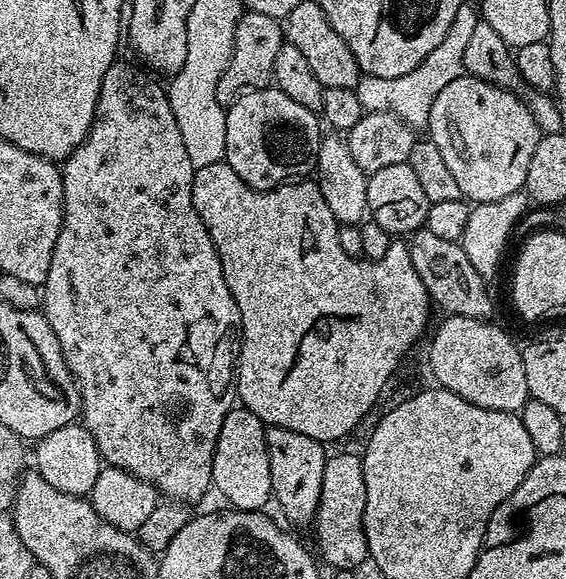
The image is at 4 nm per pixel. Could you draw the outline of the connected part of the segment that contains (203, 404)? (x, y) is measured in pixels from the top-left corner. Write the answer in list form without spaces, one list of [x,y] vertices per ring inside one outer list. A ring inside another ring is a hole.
[[[116,61],[108,73],[104,73],[104,81],[94,100],[94,122],[90,125],[90,131],[69,159],[61,164],[64,218],[60,237],[56,237],[56,249],[52,249],[48,277],[40,288],[40,307],[48,325],[52,325],[52,333],[56,333],[56,341],[60,341],[68,369],[74,374],[82,393],[80,419],[92,433],[99,455],[109,466],[124,469],[151,483],[159,496],[194,505],[206,490],[211,490],[212,457],[220,437],[220,425],[224,425],[224,417],[236,403],[236,364],[242,322],[240,309],[228,289],[228,281],[224,281],[224,269],[220,265],[216,245],[212,245],[212,237],[208,229],[204,229],[204,221],[200,221],[200,213],[196,213],[192,205],[192,181],[196,168],[192,161],[188,161],[188,149],[184,149],[180,125],[176,125],[176,117],[172,117],[167,88],[154,83],[155,76],[138,67]]]

